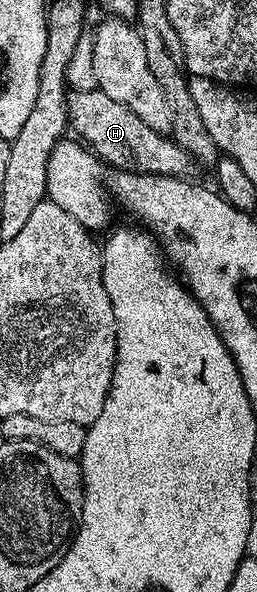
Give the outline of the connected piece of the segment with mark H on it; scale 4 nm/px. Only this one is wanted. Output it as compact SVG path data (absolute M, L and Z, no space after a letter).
M98 88L84 92L72 91L67 98L67 123L70 131L90 148L104 164L121 172L144 172L156 176L186 177L193 168L191 155L181 148L170 135L153 130L141 122L129 106L113 102L109 94Z

